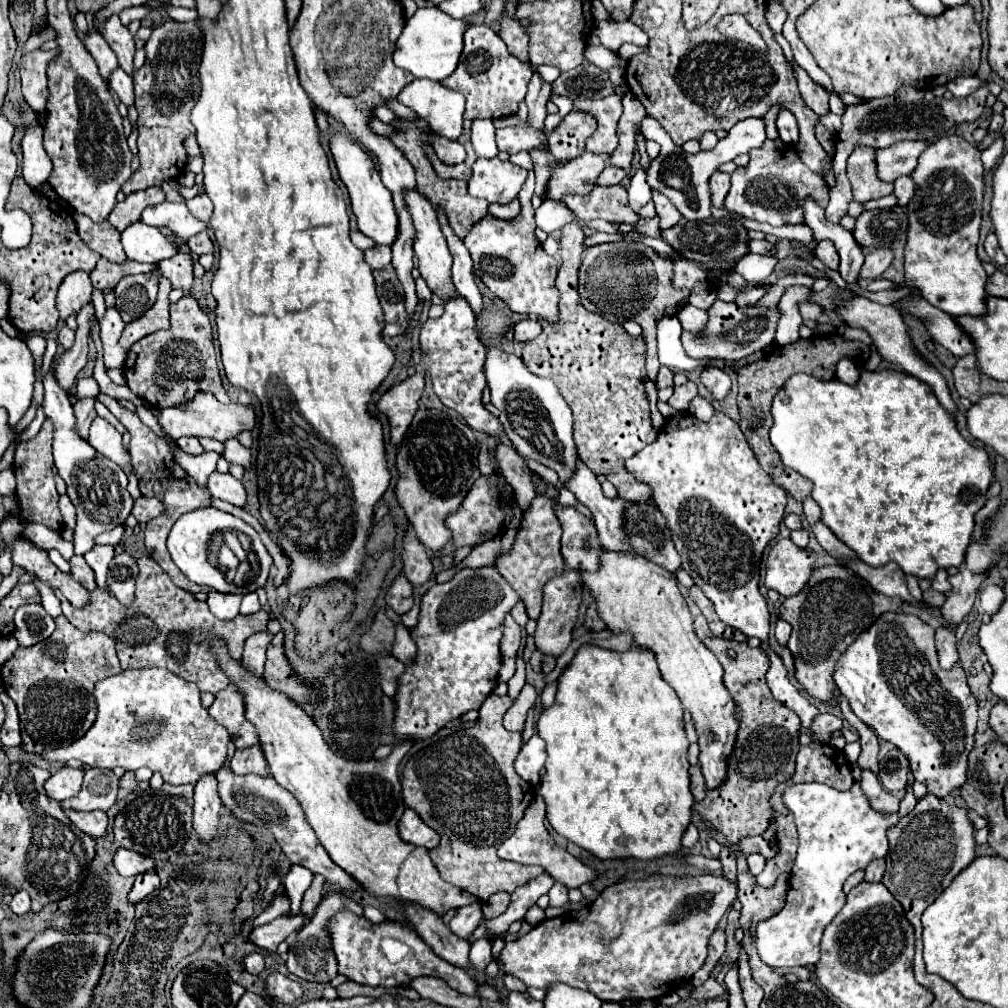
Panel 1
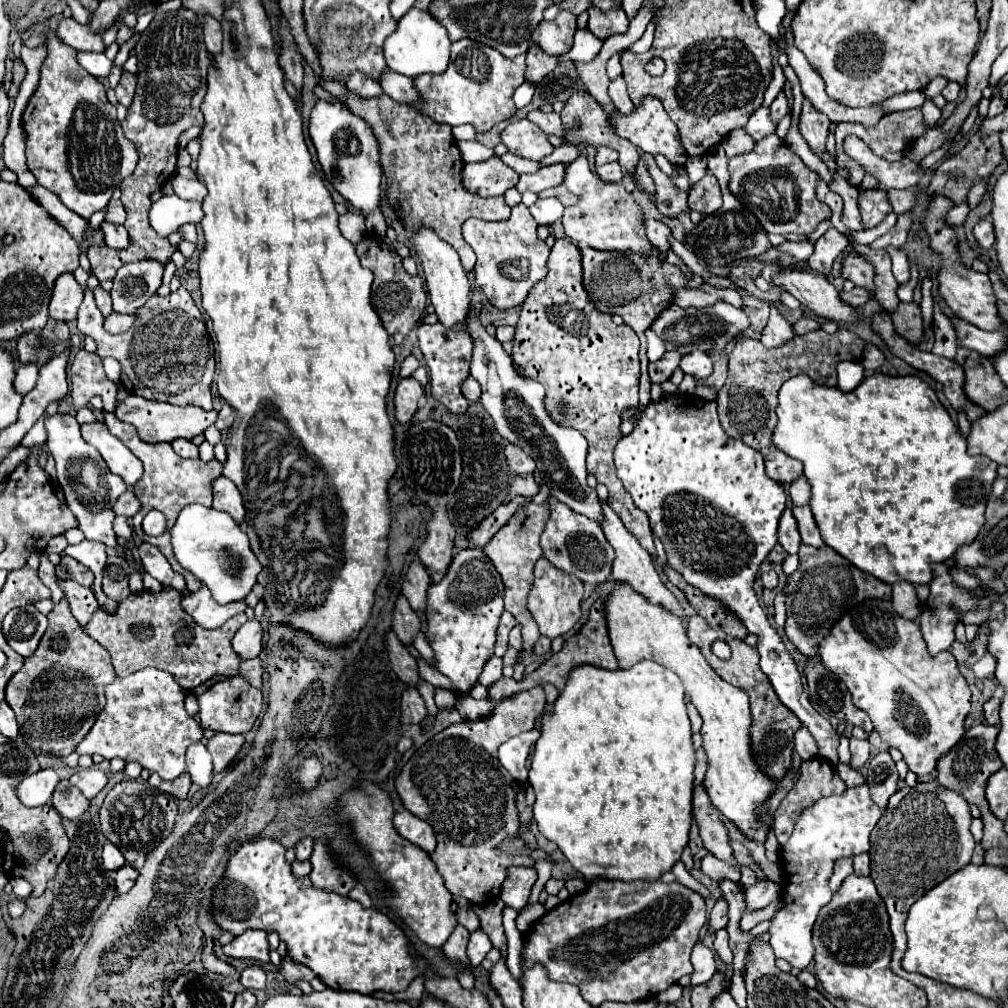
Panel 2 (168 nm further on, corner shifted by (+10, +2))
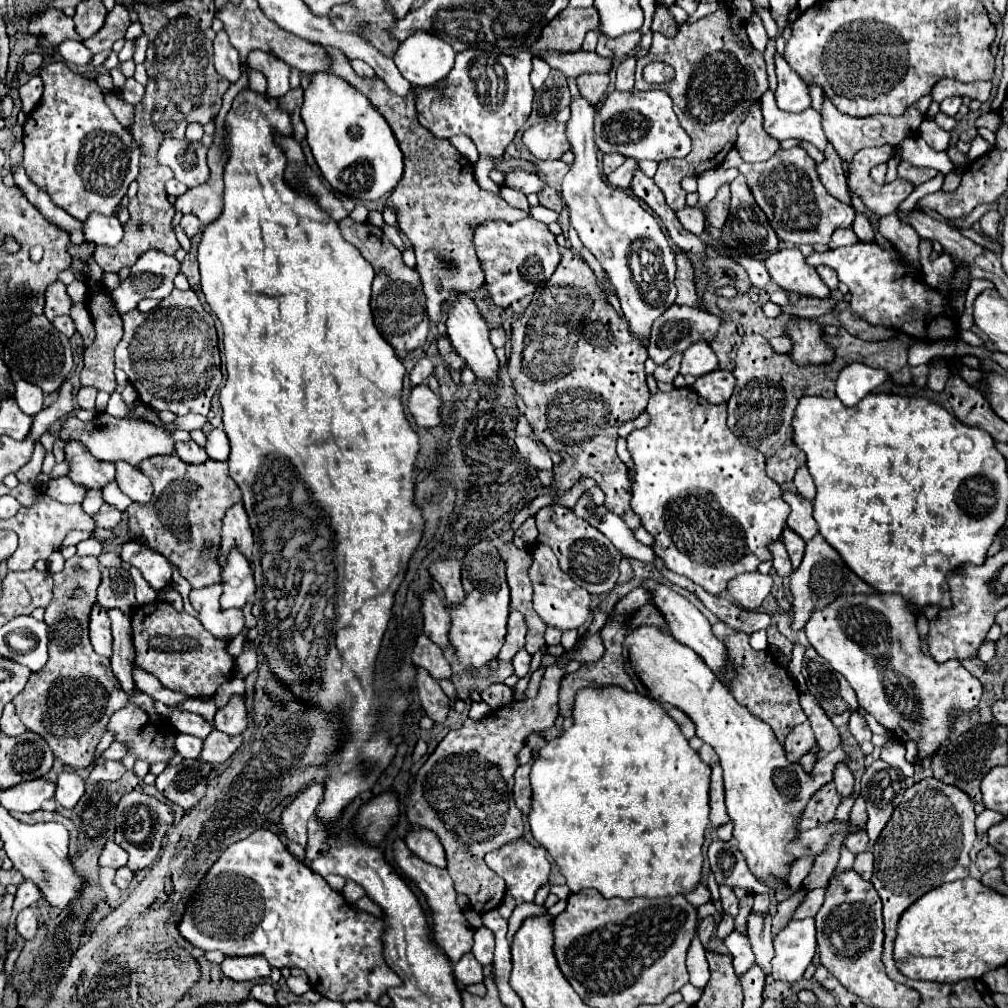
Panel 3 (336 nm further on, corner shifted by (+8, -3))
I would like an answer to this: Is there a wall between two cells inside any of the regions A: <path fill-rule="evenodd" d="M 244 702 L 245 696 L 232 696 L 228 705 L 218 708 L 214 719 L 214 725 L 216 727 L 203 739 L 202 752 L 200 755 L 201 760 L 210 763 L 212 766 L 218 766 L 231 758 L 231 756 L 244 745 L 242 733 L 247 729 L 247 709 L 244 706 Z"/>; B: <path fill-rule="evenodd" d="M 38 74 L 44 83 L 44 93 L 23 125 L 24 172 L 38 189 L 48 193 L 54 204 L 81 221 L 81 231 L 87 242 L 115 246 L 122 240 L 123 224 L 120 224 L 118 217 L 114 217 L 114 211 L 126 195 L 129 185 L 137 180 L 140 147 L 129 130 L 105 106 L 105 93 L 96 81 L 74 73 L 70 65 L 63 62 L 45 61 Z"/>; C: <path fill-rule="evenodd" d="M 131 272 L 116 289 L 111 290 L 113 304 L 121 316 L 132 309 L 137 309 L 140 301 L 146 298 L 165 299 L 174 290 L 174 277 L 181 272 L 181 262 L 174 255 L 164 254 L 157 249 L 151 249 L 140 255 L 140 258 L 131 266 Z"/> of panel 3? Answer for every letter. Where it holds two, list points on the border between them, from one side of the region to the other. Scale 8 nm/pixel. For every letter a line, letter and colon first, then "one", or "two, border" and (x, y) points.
A: two, border (214, 728), (230, 735), (241, 734)
B: two, border (113, 216), (92, 211), (81, 221)
C: one

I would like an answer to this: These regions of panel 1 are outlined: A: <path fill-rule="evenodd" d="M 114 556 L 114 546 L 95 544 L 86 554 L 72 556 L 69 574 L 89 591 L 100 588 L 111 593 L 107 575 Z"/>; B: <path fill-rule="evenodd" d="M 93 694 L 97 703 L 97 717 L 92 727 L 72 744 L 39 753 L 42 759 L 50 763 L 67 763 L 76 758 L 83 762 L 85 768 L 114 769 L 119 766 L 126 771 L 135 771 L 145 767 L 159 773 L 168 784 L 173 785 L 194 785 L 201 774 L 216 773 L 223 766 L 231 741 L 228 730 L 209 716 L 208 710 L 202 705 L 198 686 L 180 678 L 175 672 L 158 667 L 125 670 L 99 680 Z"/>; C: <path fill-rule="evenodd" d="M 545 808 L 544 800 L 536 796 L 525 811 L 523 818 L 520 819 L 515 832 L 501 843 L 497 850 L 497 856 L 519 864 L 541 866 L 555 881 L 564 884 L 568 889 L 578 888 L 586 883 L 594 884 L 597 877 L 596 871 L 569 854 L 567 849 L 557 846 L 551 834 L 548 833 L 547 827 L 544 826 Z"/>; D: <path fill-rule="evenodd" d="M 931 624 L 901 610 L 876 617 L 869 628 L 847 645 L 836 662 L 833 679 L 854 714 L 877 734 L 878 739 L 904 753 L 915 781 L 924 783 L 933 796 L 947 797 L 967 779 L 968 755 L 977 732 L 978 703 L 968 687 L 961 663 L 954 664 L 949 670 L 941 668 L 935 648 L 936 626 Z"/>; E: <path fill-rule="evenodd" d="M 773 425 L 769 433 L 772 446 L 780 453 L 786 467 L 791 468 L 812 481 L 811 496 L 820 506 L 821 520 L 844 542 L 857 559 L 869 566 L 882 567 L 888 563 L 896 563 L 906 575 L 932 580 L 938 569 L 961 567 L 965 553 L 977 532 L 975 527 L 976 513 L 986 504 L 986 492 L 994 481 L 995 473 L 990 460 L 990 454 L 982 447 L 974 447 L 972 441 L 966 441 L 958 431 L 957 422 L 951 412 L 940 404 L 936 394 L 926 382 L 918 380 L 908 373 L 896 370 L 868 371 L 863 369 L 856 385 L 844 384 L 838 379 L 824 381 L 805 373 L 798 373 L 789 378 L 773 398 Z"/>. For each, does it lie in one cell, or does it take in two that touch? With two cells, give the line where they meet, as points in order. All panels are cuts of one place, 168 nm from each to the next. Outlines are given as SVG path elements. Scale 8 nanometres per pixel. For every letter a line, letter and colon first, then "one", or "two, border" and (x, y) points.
A: two, border (83, 555), (82, 557), (92, 570), (97, 587)
B: one
C: one
D: one
E: one

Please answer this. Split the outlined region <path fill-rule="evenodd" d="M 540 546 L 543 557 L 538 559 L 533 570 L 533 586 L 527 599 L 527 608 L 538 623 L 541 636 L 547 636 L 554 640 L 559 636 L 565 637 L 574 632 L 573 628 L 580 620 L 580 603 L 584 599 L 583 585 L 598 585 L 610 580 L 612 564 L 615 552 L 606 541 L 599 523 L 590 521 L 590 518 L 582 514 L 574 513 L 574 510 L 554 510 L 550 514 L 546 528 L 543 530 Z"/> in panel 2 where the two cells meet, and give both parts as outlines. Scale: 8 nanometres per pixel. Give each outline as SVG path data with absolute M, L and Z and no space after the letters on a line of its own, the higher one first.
M554 510L550 514L546 528L543 530L540 546L543 557L552 565L568 574L573 574L583 583L598 585L610 580L612 564L615 552L606 541L599 523L590 521L590 518L582 514L574 513L574 510Z
M540 557L534 565L533 586L527 599L527 608L538 623L541 636L554 640L574 632L573 628L580 620L580 603L584 599L584 583L573 576L559 570L549 560Z

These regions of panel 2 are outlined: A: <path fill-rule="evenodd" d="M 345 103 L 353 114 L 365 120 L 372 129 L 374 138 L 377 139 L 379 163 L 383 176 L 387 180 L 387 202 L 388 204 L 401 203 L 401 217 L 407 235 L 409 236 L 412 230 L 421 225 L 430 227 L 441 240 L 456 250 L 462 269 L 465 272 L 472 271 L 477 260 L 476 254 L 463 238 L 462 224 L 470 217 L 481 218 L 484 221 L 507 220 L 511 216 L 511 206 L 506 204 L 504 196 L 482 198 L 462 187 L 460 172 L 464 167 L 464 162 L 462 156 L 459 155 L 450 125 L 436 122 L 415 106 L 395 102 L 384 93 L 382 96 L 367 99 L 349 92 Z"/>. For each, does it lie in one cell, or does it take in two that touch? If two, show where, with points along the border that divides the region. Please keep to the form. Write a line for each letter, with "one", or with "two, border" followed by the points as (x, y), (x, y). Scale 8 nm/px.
A: one

